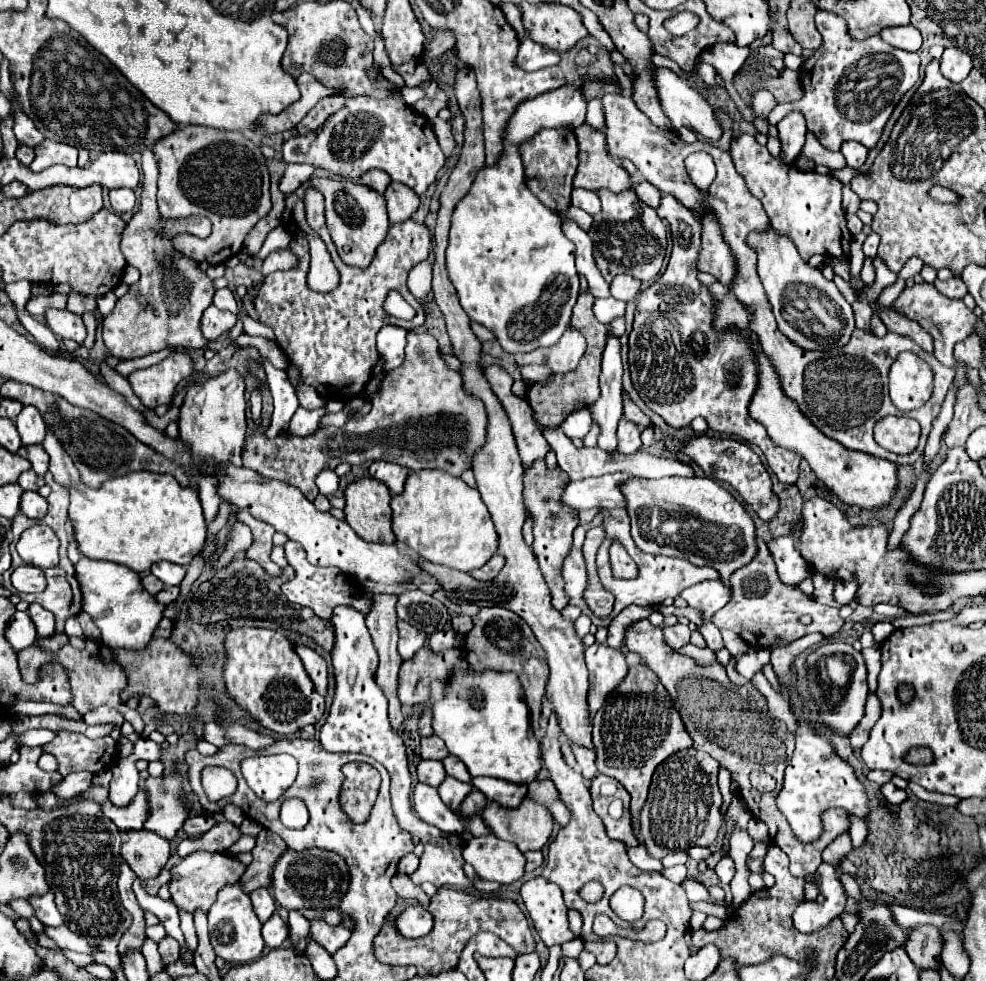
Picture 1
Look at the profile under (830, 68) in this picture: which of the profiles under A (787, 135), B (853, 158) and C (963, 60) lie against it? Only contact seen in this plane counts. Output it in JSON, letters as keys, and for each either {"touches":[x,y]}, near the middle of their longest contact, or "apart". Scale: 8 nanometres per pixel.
{"A":{"touches":[795,111]},"B":{"touches":[855,141]},"C":"apart"}

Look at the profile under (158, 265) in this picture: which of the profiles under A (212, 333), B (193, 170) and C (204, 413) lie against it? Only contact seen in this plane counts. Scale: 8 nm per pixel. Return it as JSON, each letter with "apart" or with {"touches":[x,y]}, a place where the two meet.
{"A":{"touches":[200,321]},"B":{"touches":[178,217]},"C":"apart"}

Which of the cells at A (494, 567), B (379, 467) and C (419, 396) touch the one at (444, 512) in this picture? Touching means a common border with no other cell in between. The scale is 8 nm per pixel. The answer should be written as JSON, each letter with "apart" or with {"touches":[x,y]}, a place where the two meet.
{"A":{"touches":[484,563]},"B":{"touches":[403,485]},"C":{"touches":[436,469]}}

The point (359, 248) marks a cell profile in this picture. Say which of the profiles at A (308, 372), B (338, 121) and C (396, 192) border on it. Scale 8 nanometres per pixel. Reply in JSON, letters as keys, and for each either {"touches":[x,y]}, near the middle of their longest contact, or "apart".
{"A":{"touches":[371,260]},"B":{"touches":[345,178]},"C":{"touches":[386,209]}}

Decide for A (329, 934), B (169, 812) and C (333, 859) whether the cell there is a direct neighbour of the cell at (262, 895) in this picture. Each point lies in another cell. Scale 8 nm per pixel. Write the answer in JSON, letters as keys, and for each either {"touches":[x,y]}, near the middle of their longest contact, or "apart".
{"A":"apart","B":"apart","C":{"touches":[274,898]}}

